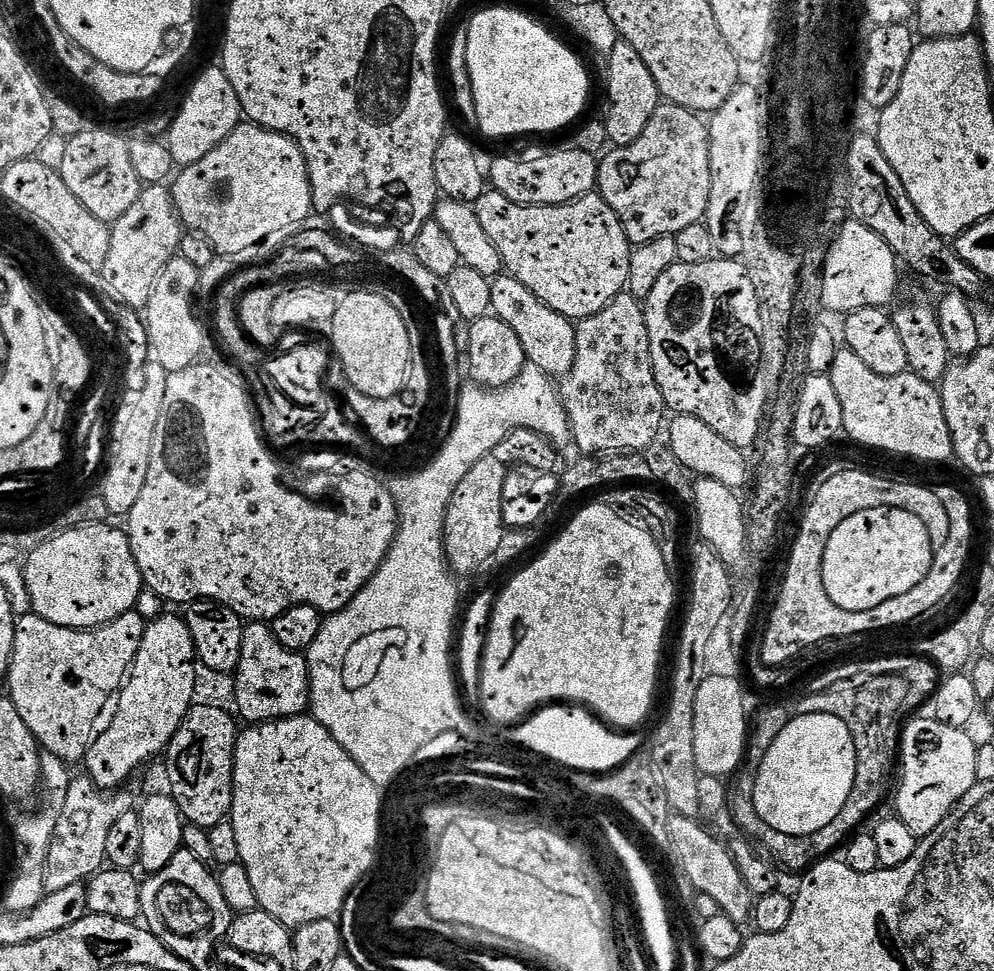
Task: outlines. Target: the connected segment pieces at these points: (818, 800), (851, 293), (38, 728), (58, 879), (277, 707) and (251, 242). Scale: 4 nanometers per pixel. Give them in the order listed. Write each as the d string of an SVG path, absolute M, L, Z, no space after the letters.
M796 714L778 734L756 772L754 806L758 818L787 836L813 836L821 832L846 806L856 777L854 738L834 714Z
M849 218L839 228L825 256L822 302L827 311L847 314L863 308L887 309L900 288L901 265L890 246L869 226Z
M135 610L114 618L114 622L100 628L67 628L54 622L46 622L41 616L29 614L16 621L14 648L8 663L7 695L17 707L39 747L47 755L64 761L69 766L79 765L94 743L94 737L102 727L102 712L120 690L128 667L142 646L142 634L146 621Z
M80 774L80 777L73 779L68 785L67 792L63 793L64 805L59 805L56 814L56 825L54 826L54 838L50 838L50 854L46 854L46 866L42 874L45 893L54 890L63 890L65 886L84 884L89 878L96 875L105 859L106 838L109 837L110 828L114 822L122 817L122 814L133 811L137 807L138 797L128 790L116 790L111 794L105 794L96 787L96 783L88 779L87 775Z
M245 623L242 654L234 677L236 712L241 721L245 720L245 725L268 724L271 720L303 716L309 711L312 695L308 685L308 661L301 653L286 650L286 646L274 638L267 623Z
M241 122L206 158L183 165L175 173L170 191L181 225L207 239L216 254L227 258L244 256L263 240L307 225L314 207L302 150L289 136L251 122Z

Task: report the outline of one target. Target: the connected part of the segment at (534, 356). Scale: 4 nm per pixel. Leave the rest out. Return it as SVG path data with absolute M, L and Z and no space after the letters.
M501 274L492 280L490 302L492 303L491 315L506 322L506 326L510 326L514 334L518 334L518 342L522 342L527 363L538 366L538 370L553 378L562 378L572 369L576 349L576 324L573 321L550 310L550 306L534 298L534 294L530 294L530 290L522 286L522 282L507 274Z

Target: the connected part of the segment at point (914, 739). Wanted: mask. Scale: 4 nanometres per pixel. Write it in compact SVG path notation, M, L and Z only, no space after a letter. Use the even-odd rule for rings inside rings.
M934 718L916 719L909 719L903 725L902 739L898 744L898 760L899 763L900 760L904 763L904 769L898 772L900 789L896 792L895 815L902 822L906 822L906 826L910 826L910 830L917 838L923 838L929 836L954 811L960 799L975 786L974 758L978 744L977 741L974 742L967 736L969 733L965 729L946 726Z

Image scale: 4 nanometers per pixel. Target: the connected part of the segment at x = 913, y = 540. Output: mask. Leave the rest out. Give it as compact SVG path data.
M869 506L858 514L850 514L850 518L846 518L846 522L830 534L830 542L826 542L826 554L822 558L822 586L826 586L830 602L834 602L834 606L842 606L845 614L872 610L890 598L914 590L914 586L930 574L933 555L934 541L930 534L926 534L926 526L922 526L921 520L914 514L897 508Z

